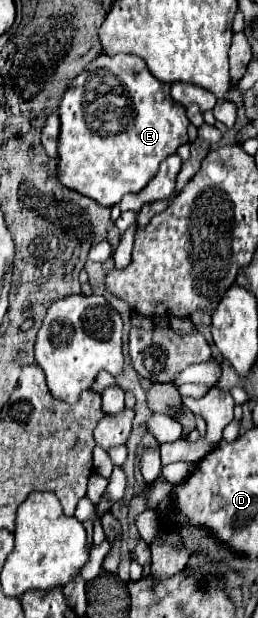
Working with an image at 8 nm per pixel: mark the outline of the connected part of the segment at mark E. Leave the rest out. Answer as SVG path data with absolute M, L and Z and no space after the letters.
M136 55L96 57L66 91L60 121L60 183L104 207L120 203L126 193L142 191L166 155L188 141L186 109L174 103L170 87L158 83Z

